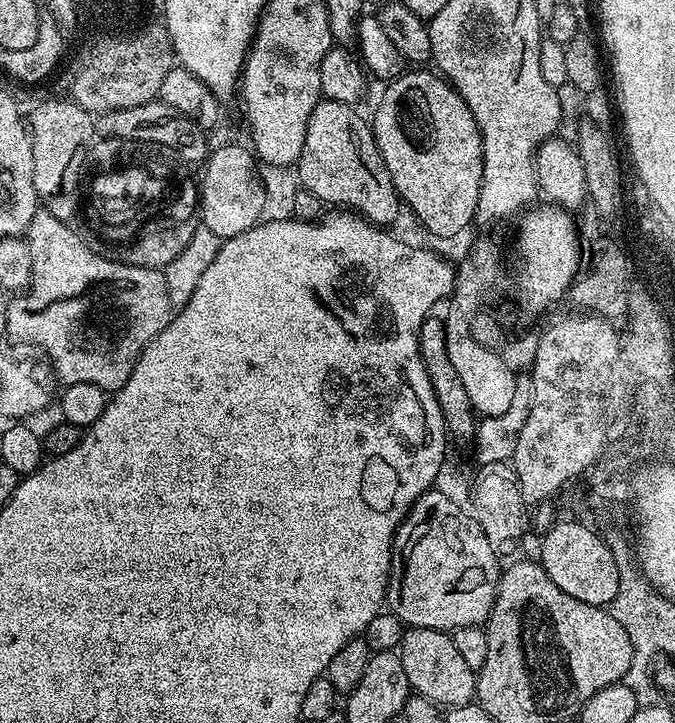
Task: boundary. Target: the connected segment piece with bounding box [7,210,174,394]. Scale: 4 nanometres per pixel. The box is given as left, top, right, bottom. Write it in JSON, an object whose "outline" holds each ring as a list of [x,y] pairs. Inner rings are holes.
{"outline":[[[46,210],[37,211],[36,217],[32,219],[32,225],[28,227],[26,233],[26,243],[30,250],[30,262],[32,263],[32,283],[27,294],[20,294],[8,300],[7,335],[9,337],[13,336],[17,340],[17,342],[15,341],[17,345],[28,346],[24,344],[33,344],[34,347],[41,348],[52,359],[52,364],[50,363],[51,371],[59,383],[61,380],[61,385],[67,386],[74,382],[94,382],[94,386],[102,386],[105,392],[114,394],[130,378],[130,374],[134,370],[144,347],[172,321],[174,310],[170,306],[170,294],[166,294],[166,278],[161,269],[130,266],[119,259],[116,259],[117,261],[107,260],[103,251],[93,249],[85,237],[79,231],[76,233],[71,228],[72,226],[71,223],[54,218]]]}

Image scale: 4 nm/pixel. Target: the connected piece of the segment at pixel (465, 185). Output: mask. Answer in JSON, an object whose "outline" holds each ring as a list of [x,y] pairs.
{"outline":[[[408,70],[387,85],[376,104],[376,113],[370,116],[372,136],[376,139],[382,162],[390,170],[390,178],[401,201],[420,219],[420,224],[432,236],[456,236],[473,227],[482,186],[484,155],[482,138],[470,114],[470,106],[457,94],[445,77],[435,71]]]}

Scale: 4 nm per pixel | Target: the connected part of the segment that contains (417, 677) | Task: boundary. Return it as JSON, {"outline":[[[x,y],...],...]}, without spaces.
{"outline":[[[408,628],[400,640],[398,655],[402,662],[402,670],[406,670],[408,687],[415,695],[424,696],[438,706],[473,703],[476,695],[476,673],[470,670],[470,666],[466,666],[466,661],[462,659],[462,654],[458,654],[452,637],[447,631],[439,632],[433,628]]]}

